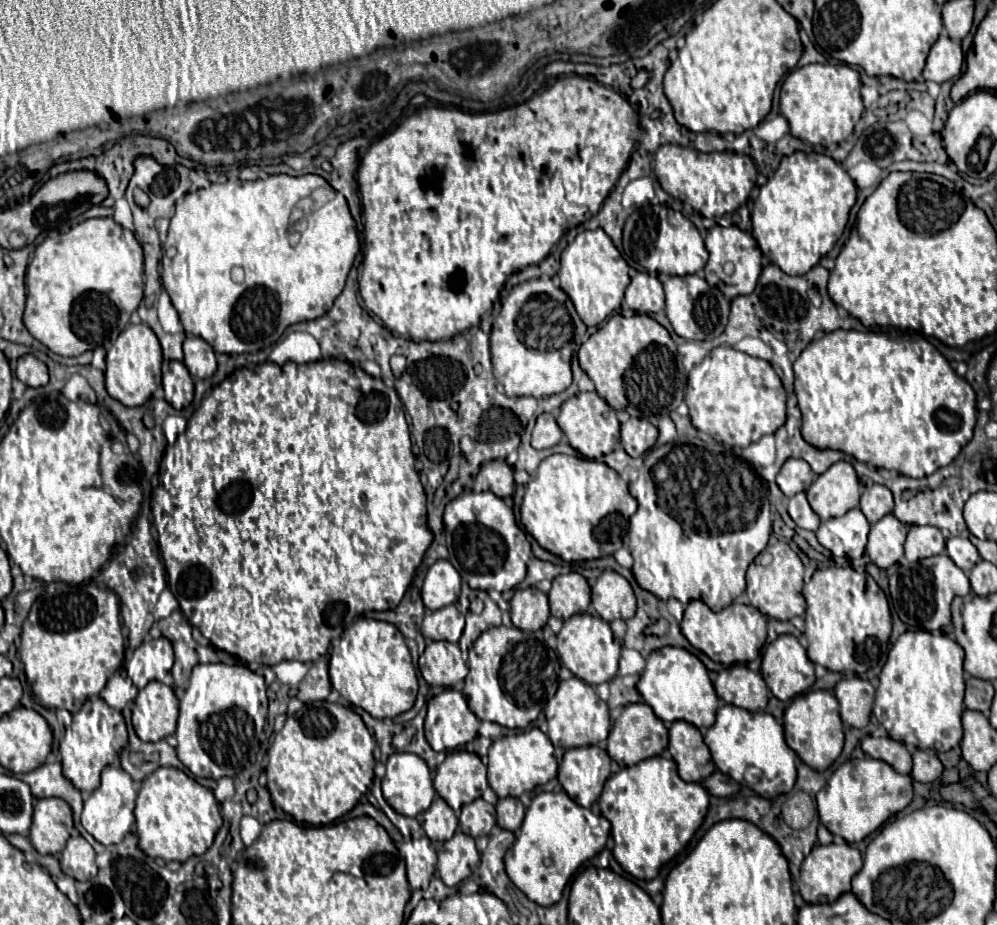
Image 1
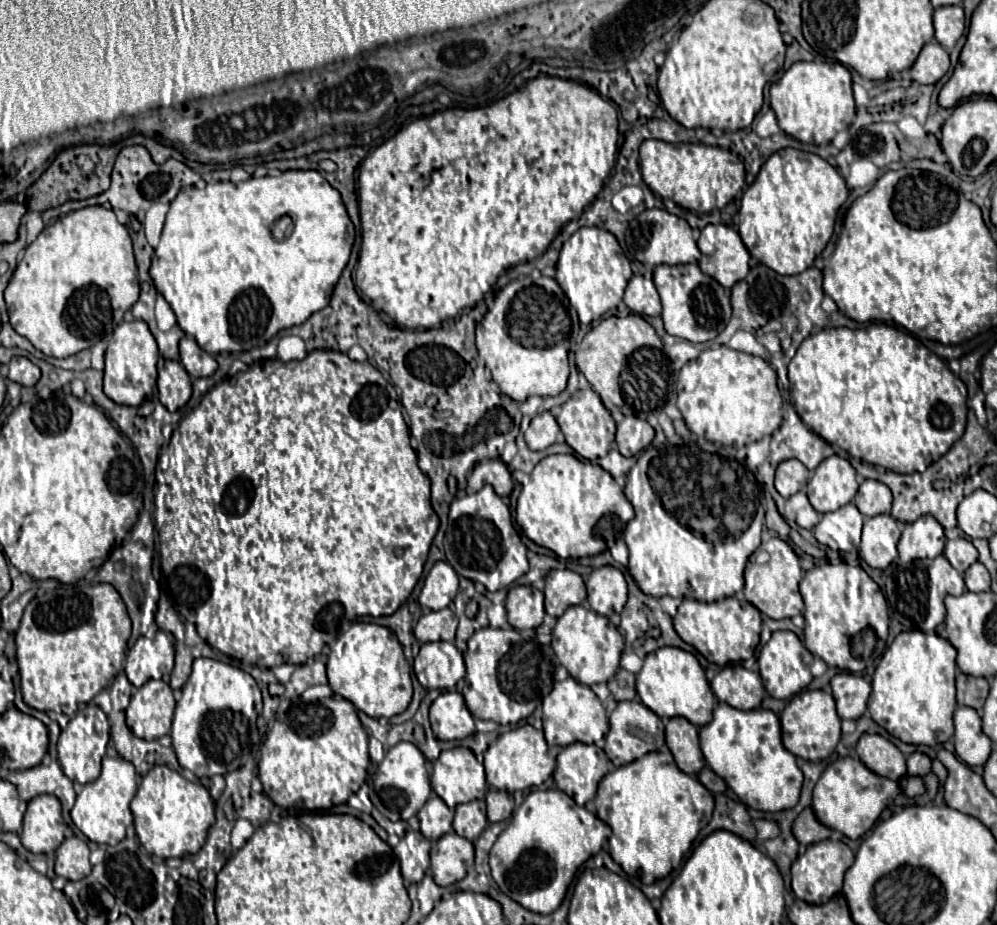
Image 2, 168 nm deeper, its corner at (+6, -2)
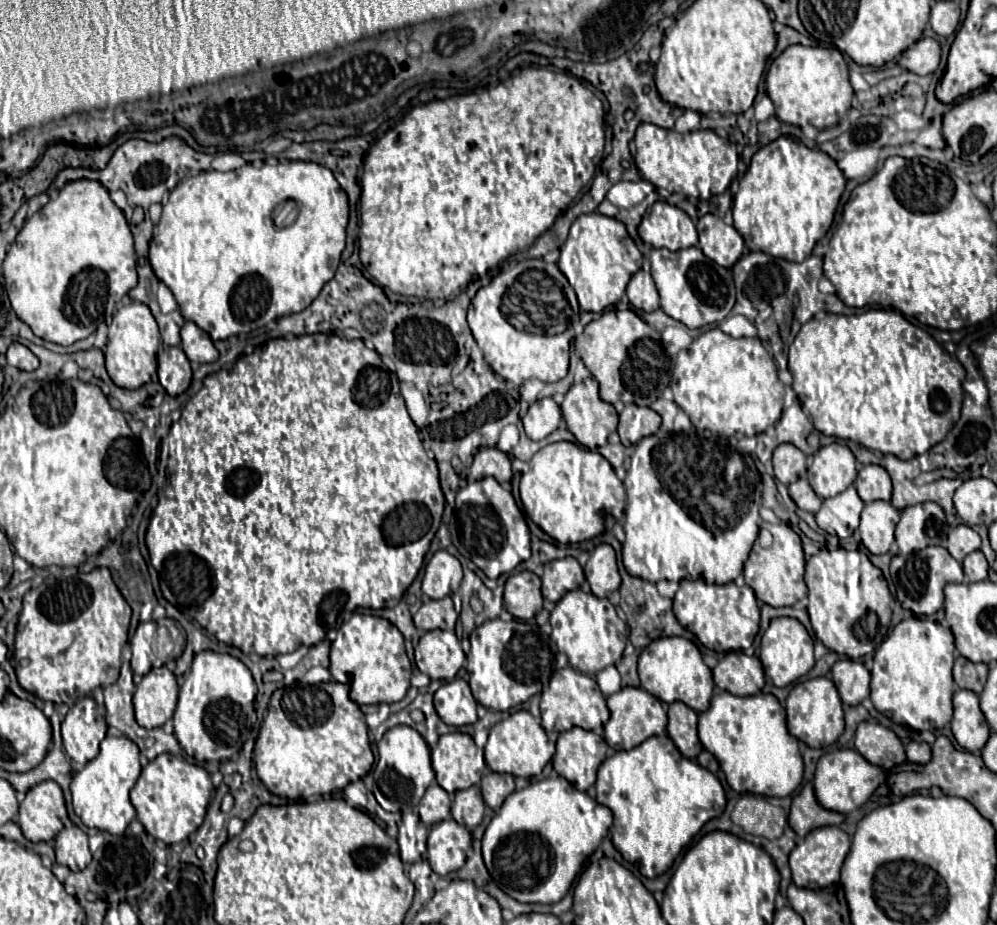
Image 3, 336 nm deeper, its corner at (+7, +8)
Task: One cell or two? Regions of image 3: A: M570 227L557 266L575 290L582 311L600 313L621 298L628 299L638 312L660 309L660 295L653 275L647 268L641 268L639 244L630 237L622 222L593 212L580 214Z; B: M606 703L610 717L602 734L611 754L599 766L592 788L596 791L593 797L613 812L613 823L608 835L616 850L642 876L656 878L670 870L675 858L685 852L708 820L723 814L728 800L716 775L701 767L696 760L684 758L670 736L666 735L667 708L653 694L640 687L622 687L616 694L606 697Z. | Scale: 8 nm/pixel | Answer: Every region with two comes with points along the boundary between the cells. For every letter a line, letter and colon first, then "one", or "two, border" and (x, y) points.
A: two, border (640, 267), (628, 279), (625, 287), (625, 297)
B: two, border (665, 733), (651, 735), (630, 749), (614, 750), (611, 752)

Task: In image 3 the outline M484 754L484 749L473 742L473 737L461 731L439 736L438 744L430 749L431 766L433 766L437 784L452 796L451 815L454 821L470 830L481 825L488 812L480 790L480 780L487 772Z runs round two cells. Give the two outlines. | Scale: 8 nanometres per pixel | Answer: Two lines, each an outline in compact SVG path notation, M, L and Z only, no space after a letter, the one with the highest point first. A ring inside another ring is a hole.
M456 731L439 736L438 744L430 749L431 766L433 766L437 784L450 796L454 796L459 790L480 785L480 780L487 772L484 754L484 749L479 748L469 734Z
M480 785L459 790L452 796L451 815L454 821L470 830L481 825L488 810L483 801Z

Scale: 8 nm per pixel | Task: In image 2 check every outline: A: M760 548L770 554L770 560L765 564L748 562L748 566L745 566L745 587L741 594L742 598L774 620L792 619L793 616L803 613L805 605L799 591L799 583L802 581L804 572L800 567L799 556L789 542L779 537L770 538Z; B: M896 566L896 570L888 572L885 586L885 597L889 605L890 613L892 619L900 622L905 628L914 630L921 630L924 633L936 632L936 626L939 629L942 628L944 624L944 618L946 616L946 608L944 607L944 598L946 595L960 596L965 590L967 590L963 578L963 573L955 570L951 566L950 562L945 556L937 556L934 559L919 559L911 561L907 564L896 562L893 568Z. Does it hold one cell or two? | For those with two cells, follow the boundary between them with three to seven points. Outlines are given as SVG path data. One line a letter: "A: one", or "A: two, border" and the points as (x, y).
A: one
B: one

